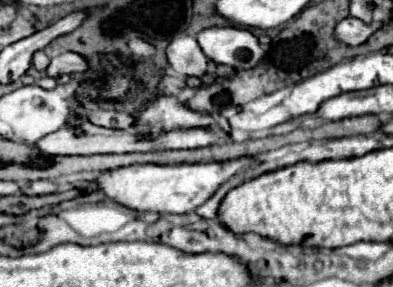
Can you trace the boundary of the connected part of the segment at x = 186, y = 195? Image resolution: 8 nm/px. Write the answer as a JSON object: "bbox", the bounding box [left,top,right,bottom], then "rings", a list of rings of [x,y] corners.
{"bbox":[97,156,253,214],"rings":[[[241,156],[227,162],[197,162],[197,164],[141,164],[129,168],[117,168],[103,172],[97,178],[97,188],[111,200],[139,210],[139,212],[159,212],[159,214],[185,214],[195,212],[203,206],[223,182],[233,178],[237,172],[251,168],[253,156]]]}

